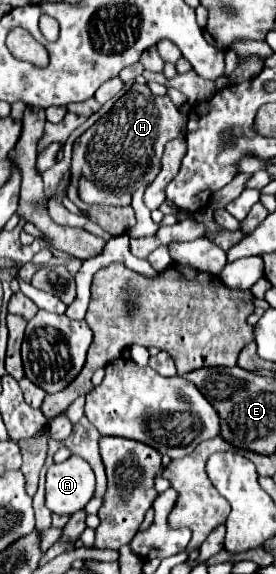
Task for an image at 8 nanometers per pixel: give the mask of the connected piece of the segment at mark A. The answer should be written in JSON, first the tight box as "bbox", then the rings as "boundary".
{"bbox":[46,456,94,514],"boundary":[[[80,456],[52,464],[46,474],[46,508],[54,514],[74,514],[94,496],[94,472]]]}

